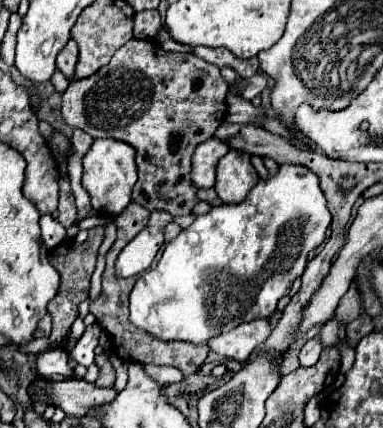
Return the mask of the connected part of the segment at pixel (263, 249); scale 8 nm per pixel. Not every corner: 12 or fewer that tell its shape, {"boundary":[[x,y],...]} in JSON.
{"boundary":[[281,164],[213,206],[131,292],[131,322],[209,344],[267,318],[325,240]]}

